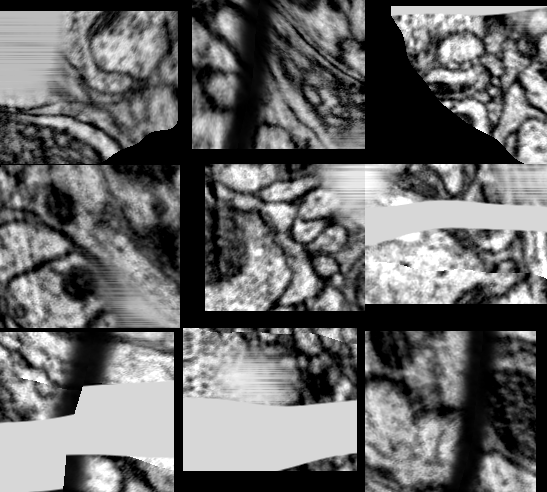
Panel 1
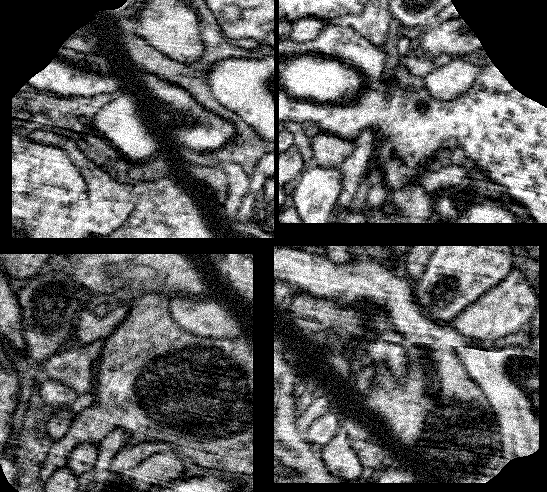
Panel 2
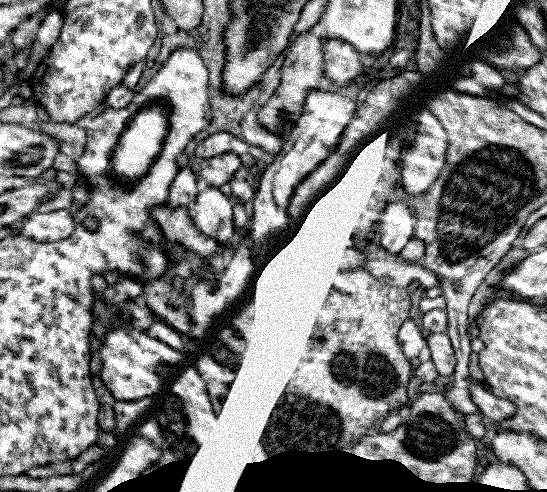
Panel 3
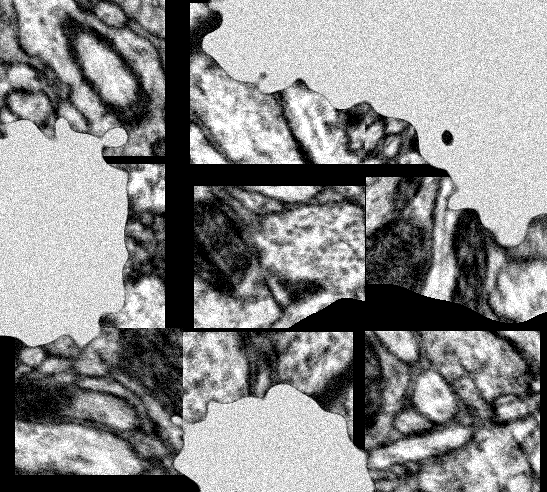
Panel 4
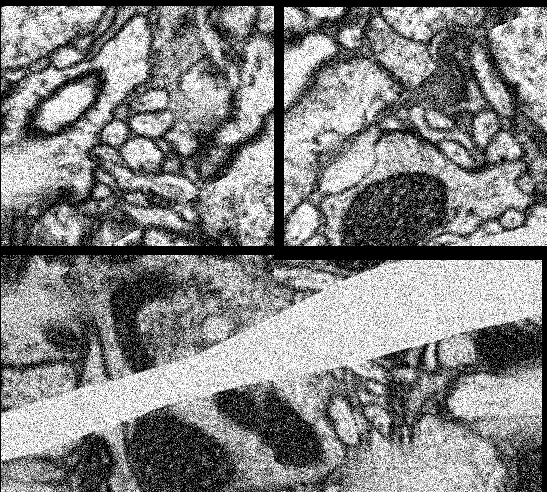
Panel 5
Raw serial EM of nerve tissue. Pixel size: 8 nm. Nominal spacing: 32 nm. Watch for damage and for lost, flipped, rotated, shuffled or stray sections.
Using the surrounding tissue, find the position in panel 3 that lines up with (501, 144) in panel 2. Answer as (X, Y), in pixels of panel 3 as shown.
(59, 296)

